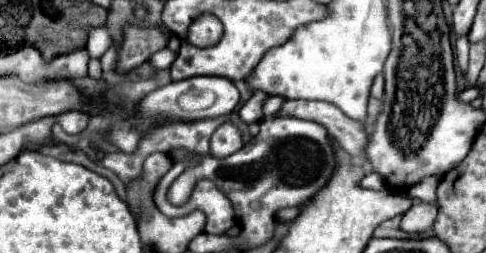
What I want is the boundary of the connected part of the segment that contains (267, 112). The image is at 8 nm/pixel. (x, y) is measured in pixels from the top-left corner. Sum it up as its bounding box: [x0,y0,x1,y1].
[264,96,286,118]

